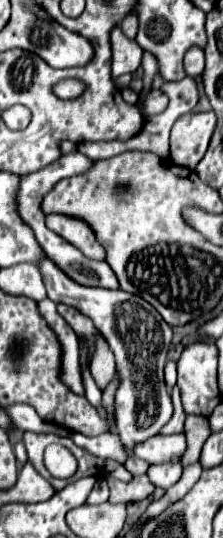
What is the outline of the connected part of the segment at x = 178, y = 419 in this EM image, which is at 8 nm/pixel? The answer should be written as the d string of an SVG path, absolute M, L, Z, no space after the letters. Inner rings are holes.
M178 387L172 389L172 403L174 403L174 415L172 419L160 429L160 435L172 435L172 433L184 433L184 419L186 419L186 413L182 409L182 403L180 403L180 393L178 393Z

